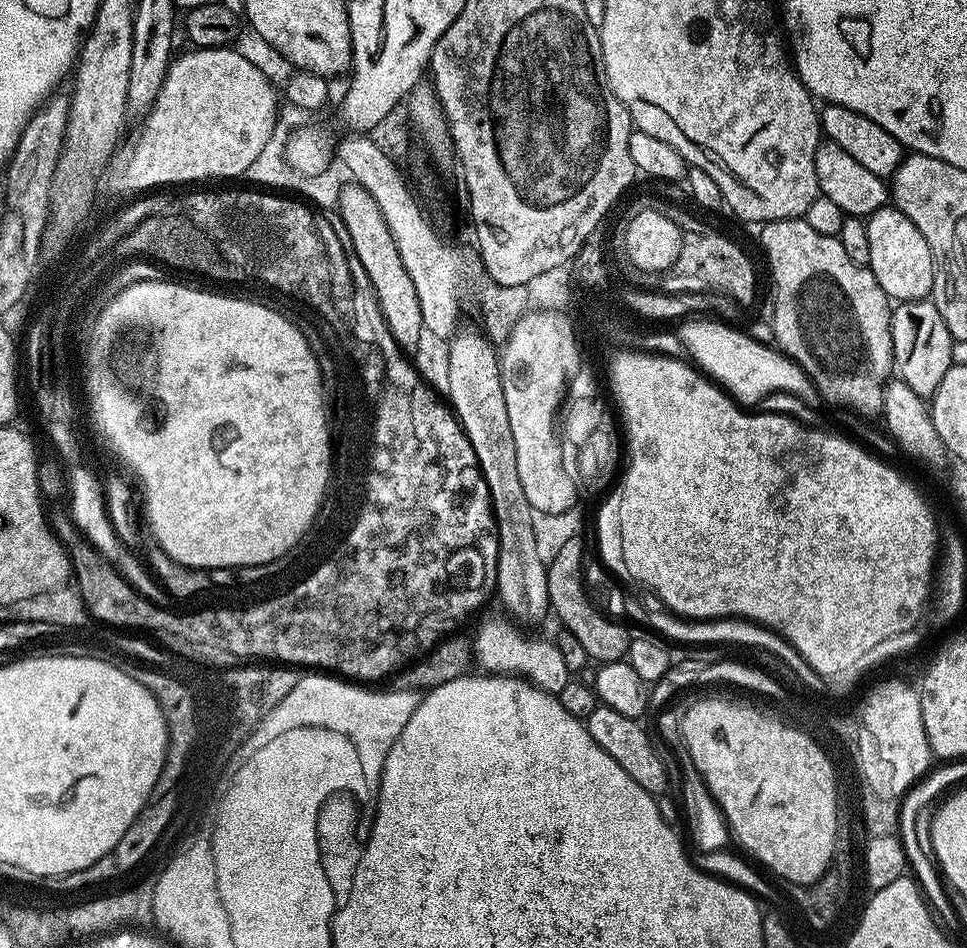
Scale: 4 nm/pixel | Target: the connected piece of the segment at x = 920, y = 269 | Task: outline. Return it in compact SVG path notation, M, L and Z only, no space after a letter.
M895 206L879 208L867 217L870 234L870 262L874 278L878 278L878 286L888 295L892 302L909 302L926 300L931 297L934 270L936 265L930 254L930 246L926 246L926 238L918 234L918 226L906 218Z

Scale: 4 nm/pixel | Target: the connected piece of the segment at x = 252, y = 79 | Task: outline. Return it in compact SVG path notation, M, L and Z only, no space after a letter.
M221 46L218 48L196 48L186 56L173 59L168 65L168 77L164 79L163 86L156 99L156 104L143 121L144 133L140 136L136 148L131 156L136 159L136 172L148 180L148 190L155 189L159 184L188 184L191 180L216 180L219 176L241 176L247 173L248 168L258 158L266 144L270 142L271 136L278 132L276 127L276 111L280 104L276 101L276 88L268 81L268 76L252 60L247 60L240 52L235 52L235 47Z

